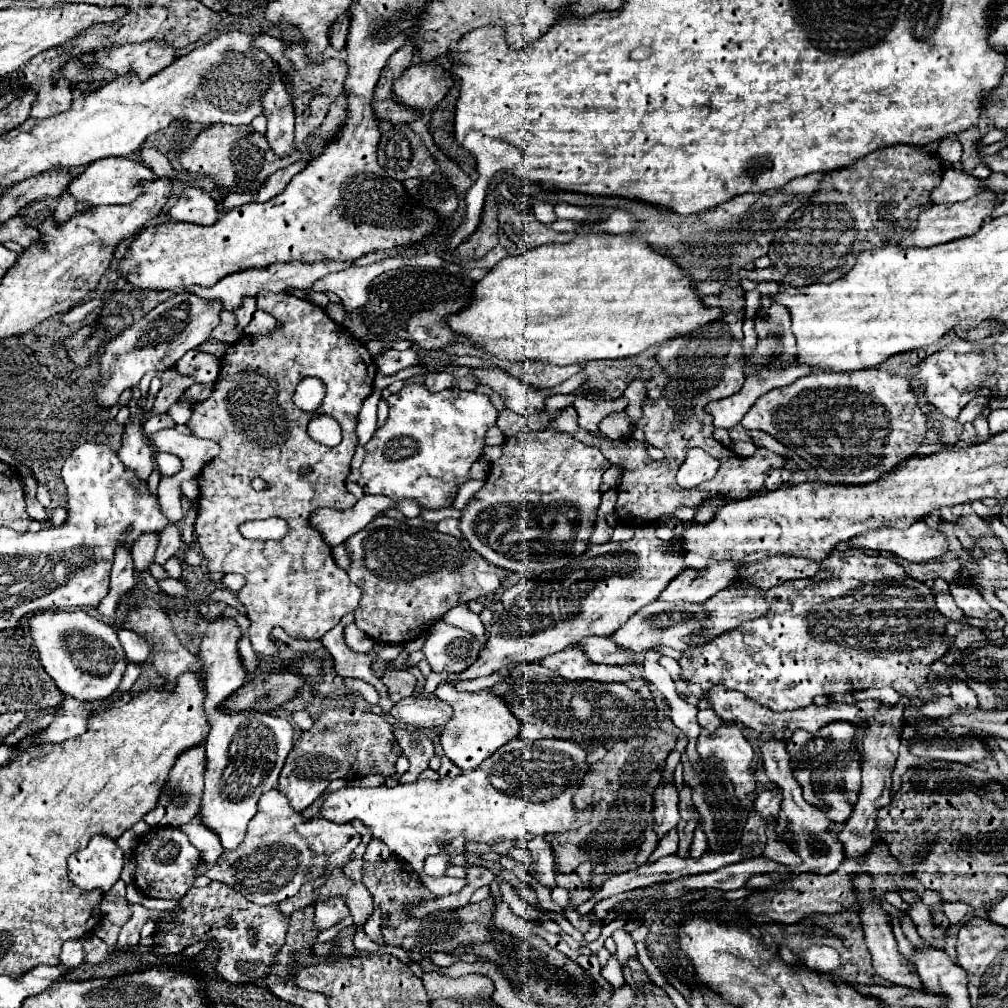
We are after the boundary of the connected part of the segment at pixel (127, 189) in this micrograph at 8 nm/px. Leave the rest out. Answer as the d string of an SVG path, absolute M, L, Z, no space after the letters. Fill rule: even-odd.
M112 157L112 159L100 159L90 167L86 167L86 171L80 177L76 177L68 189L76 199L84 199L90 205L124 205L132 203L142 193L140 183L150 179L154 179L154 173L142 163L128 157L118 157L118 159Z

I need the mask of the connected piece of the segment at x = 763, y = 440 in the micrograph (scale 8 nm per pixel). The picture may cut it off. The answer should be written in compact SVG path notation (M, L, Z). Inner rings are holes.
M748 431L748 435L752 437L752 443L754 443L756 447L766 447L766 449L778 453L778 455L784 455L784 453L786 453L786 447L784 447L782 443L774 441L774 439L772 439L770 435L766 435L764 431Z

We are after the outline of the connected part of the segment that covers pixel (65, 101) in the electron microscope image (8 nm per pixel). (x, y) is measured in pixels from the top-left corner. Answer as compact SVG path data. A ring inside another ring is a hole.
M48 81L48 87L38 87L34 91L36 91L36 101L32 103L32 117L46 119L70 109L72 91L66 81L58 85L52 85L52 81Z

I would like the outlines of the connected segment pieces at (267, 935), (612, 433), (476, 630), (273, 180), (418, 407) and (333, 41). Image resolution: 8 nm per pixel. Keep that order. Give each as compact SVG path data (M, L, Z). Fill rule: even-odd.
M212 881L206 887L192 887L174 911L176 917L172 921L158 921L156 925L152 935L154 955L176 955L194 943L214 943L218 947L214 969L222 981L262 987L262 979L274 963L274 955L280 951L288 929L288 917L278 911L278 905L254 905L224 883Z
M626 411L608 415L608 417L600 423L600 431L602 431L602 435L606 435L608 439L626 439L626 437L630 435L630 423L628 423Z
M458 603L452 611L448 611L448 613L444 615L444 621L450 623L450 625L456 625L456 627L462 627L462 629L466 629L466 631L472 631L472 635L474 635L482 645L485 645L487 639L486 636L484 636L484 625L482 625L480 617L468 609L466 603Z
M298 161L298 163L292 163L292 165L286 167L286 169L276 171L274 175L270 175L268 181L260 187L260 191L258 191L258 195L256 195L256 201L258 201L258 203L266 203L266 201L270 201L272 197L276 197L276 195L288 185L288 181L290 181L294 175L298 175L300 171L304 171L304 169L308 167L308 163L310 163L310 161Z
M422 383L404 385L398 393L388 399L390 415L386 423L374 433L374 437L364 445L366 457L360 467L358 485L366 495L386 495L392 501L414 499L422 509L444 509L452 507L452 499L458 495L462 483L470 479L472 463L482 455L484 435L496 425L498 411L492 407L490 399L482 393L446 389L442 393L430 393Z
M340 15L334 21L334 27L330 29L330 45L334 49L344 49L346 47L346 35L348 35L348 27L350 27L350 17L348 15Z

